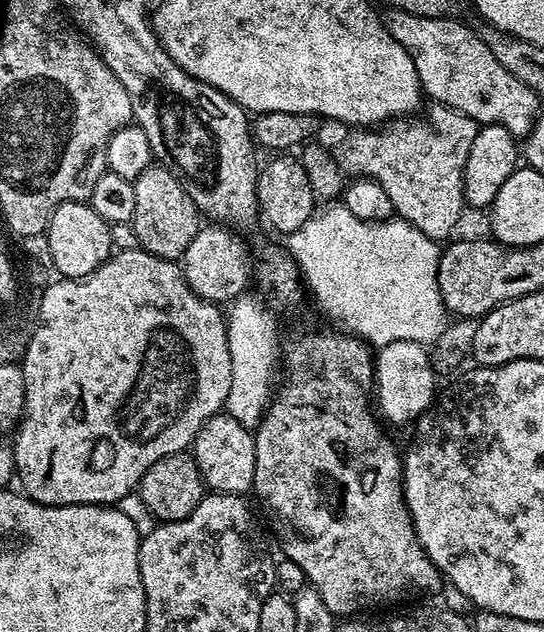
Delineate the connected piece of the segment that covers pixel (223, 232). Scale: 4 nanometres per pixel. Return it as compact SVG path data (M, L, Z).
M222 225L200 226L197 237L189 241L189 249L185 249L181 260L187 284L200 297L216 305L227 305L238 299L248 290L247 282L253 279L253 259L251 263L246 245L235 235L238 234L232 228Z

